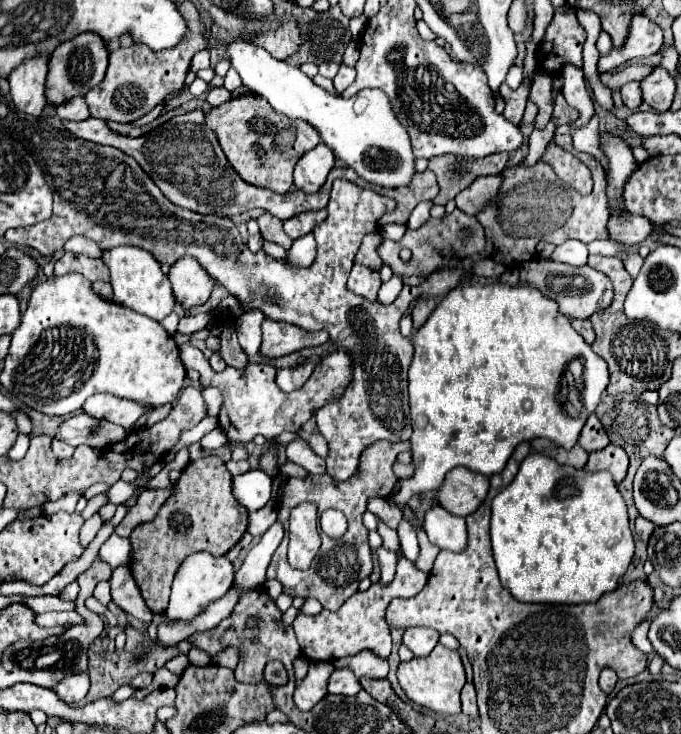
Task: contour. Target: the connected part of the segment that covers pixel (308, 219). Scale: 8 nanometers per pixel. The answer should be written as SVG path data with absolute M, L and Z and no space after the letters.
M317 210L317 212L305 212L305 214L299 214L299 216L293 216L289 220L285 220L285 232L295 240L295 238L301 238L305 234L309 234L315 224L323 222L327 216L325 210Z

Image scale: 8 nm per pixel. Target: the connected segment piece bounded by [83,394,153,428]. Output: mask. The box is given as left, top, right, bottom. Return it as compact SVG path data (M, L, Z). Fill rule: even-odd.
M95 394L83 404L83 410L93 414L95 418L107 418L109 422L129 428L137 422L137 418L151 412L153 408L149 408L147 404L139 404L135 400L119 398L115 394Z

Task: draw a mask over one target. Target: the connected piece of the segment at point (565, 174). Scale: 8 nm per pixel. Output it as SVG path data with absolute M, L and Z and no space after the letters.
M551 142L545 150L545 154L541 156L541 162L549 164L553 168L553 172L571 188L575 188L579 194L589 194L593 188L591 182L591 172L589 168L579 162L573 154L569 154L567 150L563 150L561 146L557 146L555 142Z

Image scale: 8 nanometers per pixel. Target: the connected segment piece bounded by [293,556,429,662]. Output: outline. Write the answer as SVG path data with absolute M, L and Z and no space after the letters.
M405 556L399 560L397 564L396 574L391 584L381 584L381 582L373 582L369 590L365 592L355 592L351 598L345 600L345 604L331 612L331 610L323 610L317 616L305 616L299 614L293 622L299 646L303 650L303 656L309 660L337 660L343 656L351 656L357 654L365 648L373 650L375 654L387 658L391 652L391 634L389 634L389 626L385 624L385 608L389 604L389 600L395 597L411 598L423 590L423 586L427 584L429 575L421 572L411 560L407 560Z

